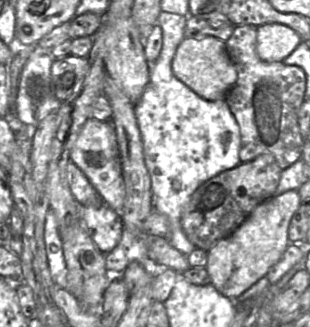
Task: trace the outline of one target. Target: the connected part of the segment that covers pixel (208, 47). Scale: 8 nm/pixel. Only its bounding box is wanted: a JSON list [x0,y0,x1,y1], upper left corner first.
[172,36,237,101]

